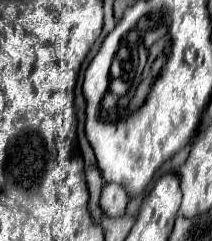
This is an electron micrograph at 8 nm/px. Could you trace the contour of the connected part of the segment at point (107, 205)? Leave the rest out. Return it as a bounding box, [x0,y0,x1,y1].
[100,183,128,217]

